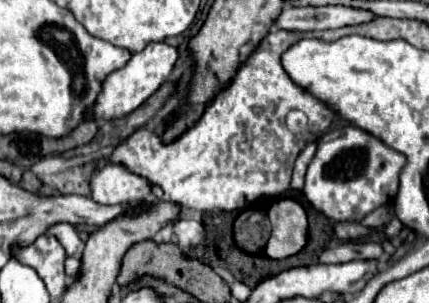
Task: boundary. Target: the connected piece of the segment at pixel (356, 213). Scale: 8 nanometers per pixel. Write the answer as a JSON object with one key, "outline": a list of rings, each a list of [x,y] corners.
{"outline":[[[355,125],[327,131],[307,169],[303,193],[307,201],[333,221],[361,221],[381,205],[393,203],[405,155]]]}

